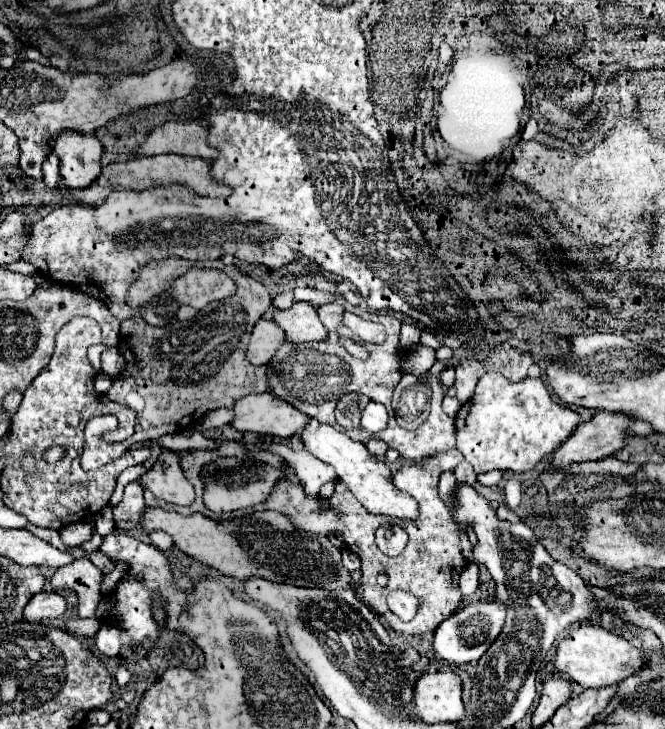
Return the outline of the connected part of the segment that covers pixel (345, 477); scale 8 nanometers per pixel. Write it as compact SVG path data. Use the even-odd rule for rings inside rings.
M318 424L318 428L306 426L298 432L298 436L304 442L304 448L314 458L322 460L324 464L330 464L336 470L338 480L342 480L348 486L348 490L352 490L354 498L360 500L360 504L366 506L366 510L370 510L372 514L388 514L396 518L416 518L416 500L394 488L390 468L380 458L372 456L362 442L352 440L346 432L336 430L332 424Z

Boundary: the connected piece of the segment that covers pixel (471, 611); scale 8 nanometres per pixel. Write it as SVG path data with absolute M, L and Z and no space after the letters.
M474 602L452 614L452 618L444 620L438 626L438 632L434 632L434 652L438 658L450 662L450 664L468 664L478 662L480 656L490 648L490 644L498 638L502 624L506 618L506 608L500 602Z

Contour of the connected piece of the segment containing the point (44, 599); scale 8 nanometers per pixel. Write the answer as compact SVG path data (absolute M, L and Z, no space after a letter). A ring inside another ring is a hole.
M38 592L24 608L24 620L44 620L44 618L60 618L68 610L68 600L58 592Z

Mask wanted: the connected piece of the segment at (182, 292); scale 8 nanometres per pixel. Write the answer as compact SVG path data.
M192 268L174 282L172 294L180 304L190 304L196 310L202 310L214 300L224 300L236 294L236 284L216 268Z

